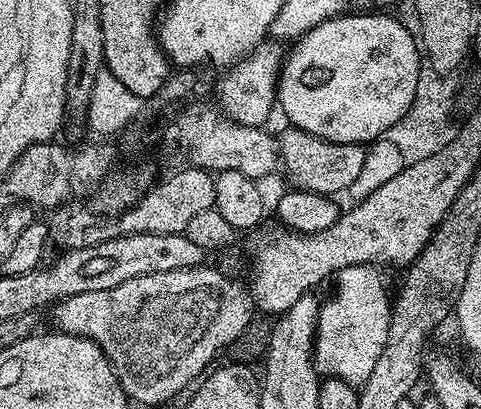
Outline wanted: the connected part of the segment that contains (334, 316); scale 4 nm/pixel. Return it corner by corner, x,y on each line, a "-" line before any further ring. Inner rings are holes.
357,265
342,269
334,277
336,292
320,305
320,316
316,326
316,346
314,348
314,366
321,376
341,379
353,385
363,385
374,373
378,357
386,345
388,326
392,320
393,304
390,302
390,291
384,288
384,279
377,268
372,265

